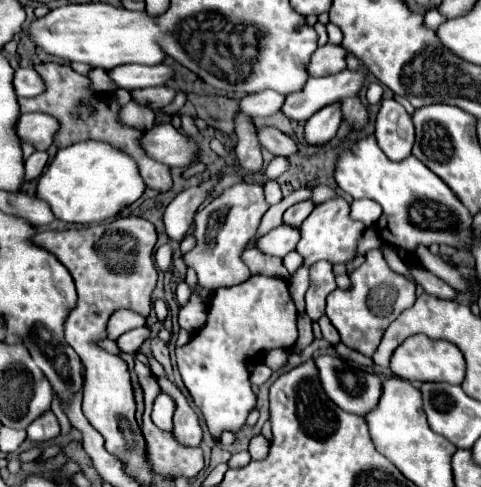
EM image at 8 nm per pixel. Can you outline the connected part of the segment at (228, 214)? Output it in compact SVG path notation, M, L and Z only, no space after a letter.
M240 182L228 188L222 196L212 200L204 210L196 214L194 236L198 238L198 244L192 252L184 254L184 262L196 270L198 282L204 288L214 290L224 286L236 286L250 278L250 270L240 260L240 254L250 242L250 238L256 234L256 228L268 208L270 206L264 200L262 186Z

